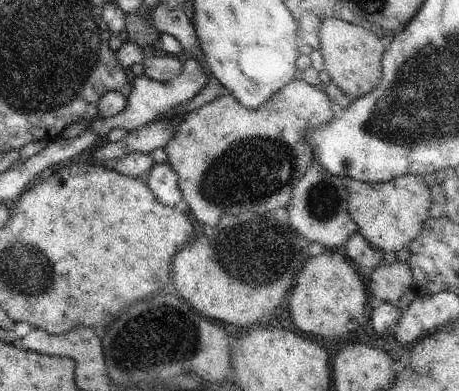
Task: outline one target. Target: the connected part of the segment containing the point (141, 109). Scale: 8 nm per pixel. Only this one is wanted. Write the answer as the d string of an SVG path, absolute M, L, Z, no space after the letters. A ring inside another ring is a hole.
M194 55L192 57L185 57L181 74L177 74L169 82L151 80L151 78L147 78L145 75L137 76L132 81L129 92L126 93L126 108L123 108L122 112L119 112L119 114L112 118L96 118L94 121L89 121L87 130L94 130L95 134L99 136L101 144L105 142L107 134L112 129L125 129L131 132L131 130L139 130L139 128L151 124L153 120L162 119L170 115L175 108L180 108L189 102L189 99L193 98L199 90L205 88L207 74L205 66L201 63L203 62L196 60Z

